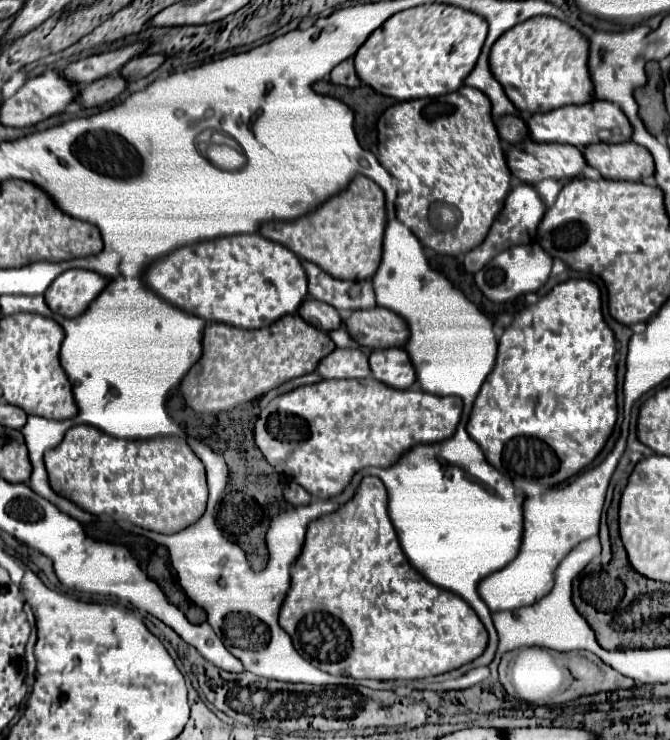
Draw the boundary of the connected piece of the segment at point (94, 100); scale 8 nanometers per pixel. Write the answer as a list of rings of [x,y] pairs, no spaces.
[[[117,73],[113,77],[103,77],[99,81],[83,85],[79,97],[83,107],[97,107],[115,99],[119,93],[123,93],[125,87],[127,87],[127,79]]]

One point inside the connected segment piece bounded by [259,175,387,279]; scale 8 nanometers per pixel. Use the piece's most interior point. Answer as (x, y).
(344, 236)

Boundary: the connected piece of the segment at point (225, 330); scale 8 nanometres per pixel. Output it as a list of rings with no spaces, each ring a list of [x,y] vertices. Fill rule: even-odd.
[[[283,317],[275,325],[269,325],[267,329],[235,329],[231,325],[219,325],[219,323],[209,323],[205,327],[203,335],[203,355],[201,359],[191,367],[191,371],[183,377],[181,381],[181,393],[185,397],[185,403],[195,411],[195,413],[223,413],[229,411],[241,403],[249,403],[271,389],[301,377],[309,375],[319,367],[319,361],[327,357],[335,349],[335,343],[331,337],[311,325],[307,325],[301,317]]]

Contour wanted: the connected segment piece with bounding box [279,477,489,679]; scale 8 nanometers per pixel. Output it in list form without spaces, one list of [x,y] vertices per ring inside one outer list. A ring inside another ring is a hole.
[[[365,477],[361,481],[361,487],[357,489],[355,497],[343,505],[339,511],[331,513],[331,515],[323,515],[319,519],[315,519],[309,527],[307,527],[307,539],[303,545],[303,553],[297,559],[297,563],[291,569],[291,589],[285,597],[285,603],[281,607],[279,613],[279,625],[291,635],[295,649],[309,661],[313,663],[317,669],[327,671],[331,675],[341,675],[341,677],[353,677],[353,679],[425,679],[425,677],[433,677],[433,675],[441,675],[453,669],[459,669],[465,663],[475,661],[475,657],[483,655],[483,649],[487,649],[487,629],[483,627],[481,619],[477,617],[477,613],[455,593],[447,591],[447,589],[439,589],[437,585],[429,583],[419,571],[415,571],[411,567],[411,563],[407,561],[407,557],[401,551],[395,527],[389,519],[389,511],[387,511],[387,489],[383,485],[383,481],[379,477]],[[329,613],[331,617],[339,619],[341,625],[345,625],[347,629],[335,629],[333,625],[329,627],[327,623],[323,623],[323,615]]]

